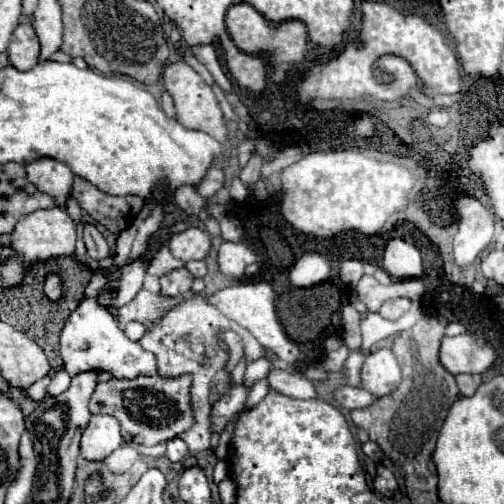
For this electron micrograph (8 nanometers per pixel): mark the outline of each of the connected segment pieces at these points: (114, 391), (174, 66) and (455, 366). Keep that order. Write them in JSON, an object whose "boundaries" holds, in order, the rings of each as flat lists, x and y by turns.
{"boundaries":[[[189,373,179,377,139,375,135,379,111,379,105,383,97,383,89,403,89,411,113,415,121,423,123,439,141,445,157,445,181,435,195,425,191,407,191,385,193,379]],[[177,61,165,67,163,71,163,85,165,91,173,97,175,101,175,109,177,109,177,119,185,129,195,129,195,131,203,131,207,135,211,135,213,139,221,141,221,111,211,111,211,101,209,101,209,85,201,79,201,75,197,75,187,63]],[[473,335,443,337,439,349,439,363,451,373,485,373,497,359,491,343,475,339]]]}

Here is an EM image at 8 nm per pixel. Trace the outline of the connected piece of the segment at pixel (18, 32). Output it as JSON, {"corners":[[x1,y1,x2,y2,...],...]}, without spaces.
{"corners":[[21,23,15,27,7,53,11,65,19,71,27,71,39,61,39,39,31,23]]}

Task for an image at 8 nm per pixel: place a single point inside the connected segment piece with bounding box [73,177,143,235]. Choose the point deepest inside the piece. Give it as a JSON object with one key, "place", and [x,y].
{"place":[116,213]}

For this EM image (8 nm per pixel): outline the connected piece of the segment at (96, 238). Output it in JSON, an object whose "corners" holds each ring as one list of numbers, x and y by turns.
{"corners":[[85,221,85,225,83,225,83,241,87,245,87,255,91,259,95,259,95,261,101,261,101,259,105,259,105,257,111,255,111,249,109,249,105,237,89,221]]}

